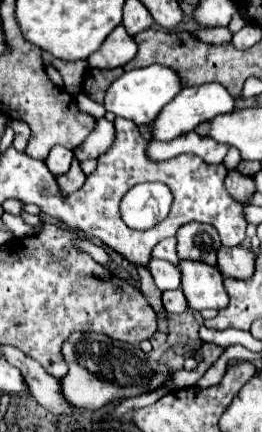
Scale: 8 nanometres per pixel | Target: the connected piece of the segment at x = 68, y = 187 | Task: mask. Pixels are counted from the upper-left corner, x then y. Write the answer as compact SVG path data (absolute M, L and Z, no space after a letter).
M74 159L74 161L72 161L72 167L70 167L70 171L68 171L68 173L64 173L64 175L60 175L60 177L58 177L60 189L62 189L66 195L70 195L70 193L78 191L78 189L84 185L84 181L86 181L86 173L82 171L82 167L80 167L80 161L78 161L78 159Z

